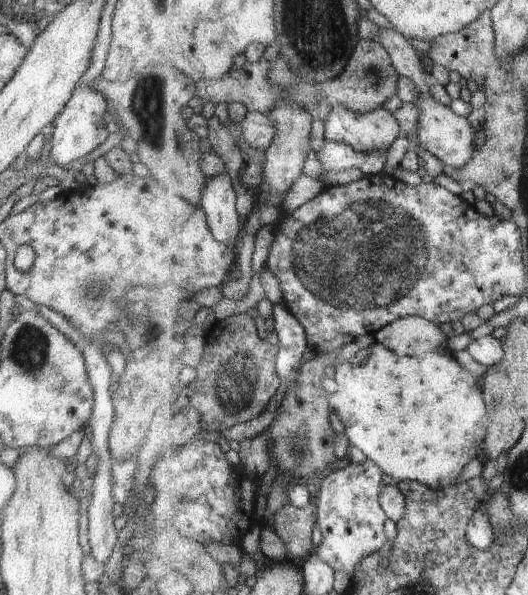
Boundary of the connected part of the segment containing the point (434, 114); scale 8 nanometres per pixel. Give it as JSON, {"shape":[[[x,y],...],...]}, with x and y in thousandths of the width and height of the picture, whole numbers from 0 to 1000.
{"shape":[[[820,161],[795,163],[792,173],[797,183],[794,240],[854,284],[871,284],[886,277],[905,254],[900,242],[905,220],[894,213],[894,207],[883,197],[867,193],[860,182],[841,176]]]}

